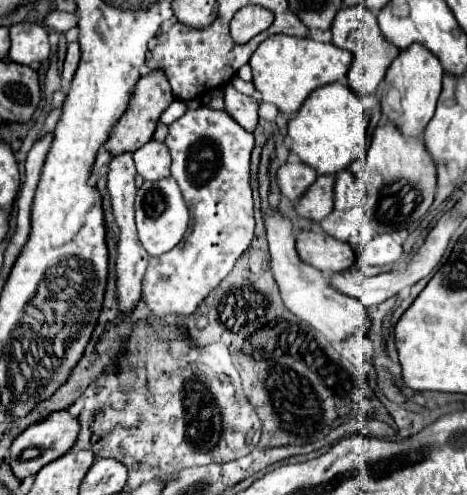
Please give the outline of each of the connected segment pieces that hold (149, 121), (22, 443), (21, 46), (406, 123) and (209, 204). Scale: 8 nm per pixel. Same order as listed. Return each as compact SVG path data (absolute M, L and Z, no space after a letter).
M150 71L146 77L140 77L132 95L130 95L130 103L126 107L126 111L122 113L122 117L118 119L118 123L112 127L110 135L108 135L108 141L104 143L104 149L110 153L110 155L120 155L120 153L134 153L138 147L146 145L156 127L158 127L158 119L160 115L164 113L164 109L174 101L172 97L172 91L170 91L170 83L166 77L162 77L162 71Z
M56 411L56 413L48 415L44 421L38 421L34 425L30 425L26 431L22 431L14 439L14 443L10 447L12 473L18 479L36 475L44 465L48 465L50 461L62 457L66 451L70 451L74 441L76 441L76 437L78 437L78 419L70 417L68 411Z
M16 23L10 27L10 51L8 57L14 63L38 69L50 55L48 31L38 23Z
M416 45L408 47L406 51L400 51L400 55L394 59L394 63L388 67L384 77L384 89L380 95L382 115L402 131L404 137L420 137L430 119L434 117L436 101L442 89L442 65L426 47Z
M202 105L196 111L188 109L178 121L174 121L164 143L168 145L172 155L172 175L190 211L190 223L182 243L166 255L152 257L144 273L142 297L152 311L152 317L156 319L164 319L168 315L192 315L206 299L206 295L214 287L218 287L218 283L232 271L236 259L248 249L254 237L254 211L250 189L250 153L254 147L252 133L244 131L226 111L214 111Z

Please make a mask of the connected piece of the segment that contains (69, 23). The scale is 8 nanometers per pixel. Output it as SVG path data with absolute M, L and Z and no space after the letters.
M52 11L50 15L46 15L44 17L44 21L42 21L42 25L46 25L46 27L50 27L50 29L56 29L56 31L68 31L68 29L72 29L74 25L76 25L76 17L72 15L72 13L64 13L64 11Z

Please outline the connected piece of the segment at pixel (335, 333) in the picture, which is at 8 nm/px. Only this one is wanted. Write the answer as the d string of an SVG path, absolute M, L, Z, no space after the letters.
M270 207L264 213L264 225L268 233L270 255L272 255L272 271L274 271L274 277L278 279L284 305L294 315L298 315L298 319L318 329L330 343L340 343L354 335L366 337L372 327L366 309L362 307L358 299L350 299L348 295L338 295L338 291L330 291L330 283L326 283L326 275L300 261L294 249L296 237L294 237L290 219L284 217L276 207Z

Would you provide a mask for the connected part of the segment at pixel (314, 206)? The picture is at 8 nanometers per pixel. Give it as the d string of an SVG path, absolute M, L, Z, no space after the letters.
M320 175L310 191L306 191L302 199L298 199L298 215L312 221L322 221L334 209L334 181L336 175Z

